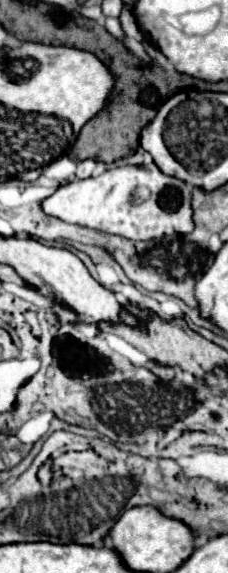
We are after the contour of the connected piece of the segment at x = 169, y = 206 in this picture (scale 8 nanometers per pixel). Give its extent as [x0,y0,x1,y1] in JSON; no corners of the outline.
[42,163,194,241]

